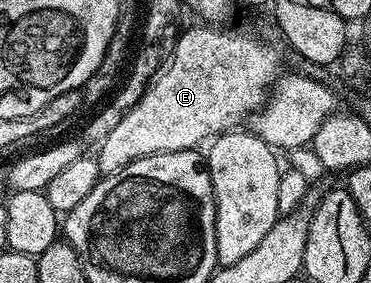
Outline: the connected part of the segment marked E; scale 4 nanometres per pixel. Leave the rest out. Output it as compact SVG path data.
M200 25L204 27L192 27L181 30L176 37L176 44L174 49L169 53L162 66L160 66L154 73L154 77L146 85L146 93L142 93L142 97L138 101L138 105L134 105L134 109L130 109L126 113L126 117L122 117L122 121L118 121L115 129L110 129L110 133L106 133L106 137L100 140L98 150L95 152L94 158L96 164L100 167L101 176L113 175L118 169L122 169L126 165L130 165L130 161L141 159L142 157L150 157L158 153L170 153L171 151L190 151L199 148L200 142L211 140L217 135L224 134L225 131L231 131L239 128L240 123L247 120L249 117L256 114L261 107L268 101L269 94L274 84L279 80L282 74L280 68L280 51L268 39L259 39L252 31L223 31L225 28L220 25Z

